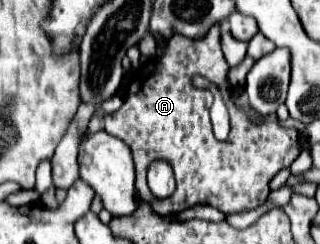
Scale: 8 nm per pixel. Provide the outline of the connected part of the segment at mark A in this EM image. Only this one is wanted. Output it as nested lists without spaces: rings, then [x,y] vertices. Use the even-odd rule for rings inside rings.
[[[213,25],[201,39],[175,35],[167,41],[163,55],[145,61],[127,87],[125,101],[119,111],[105,115],[105,131],[125,141],[133,151],[137,169],[135,189],[143,201],[149,201],[159,215],[175,215],[187,205],[211,205],[219,211],[237,213],[255,209],[269,195],[271,177],[289,167],[301,153],[301,135],[297,129],[281,127],[277,115],[259,115],[261,123],[249,119],[233,101],[231,85],[227,79],[229,65],[221,51],[219,25]],[[199,73],[213,81],[231,115],[231,133],[225,141],[217,141],[211,129],[209,107],[213,93],[195,89],[191,77]],[[163,159],[173,165],[177,189],[171,197],[157,201],[147,187],[147,163]]]

